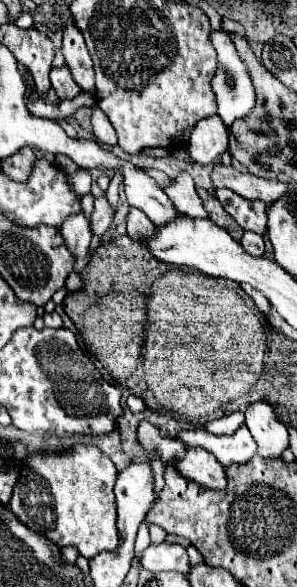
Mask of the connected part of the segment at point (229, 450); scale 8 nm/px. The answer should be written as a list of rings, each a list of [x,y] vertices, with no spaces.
[[[245,424],[231,436],[217,436],[217,434],[207,432],[205,428],[199,428],[199,430],[181,432],[179,440],[185,444],[191,444],[191,446],[203,446],[205,450],[213,452],[215,458],[223,466],[249,462],[251,456],[257,452],[255,440]]]

